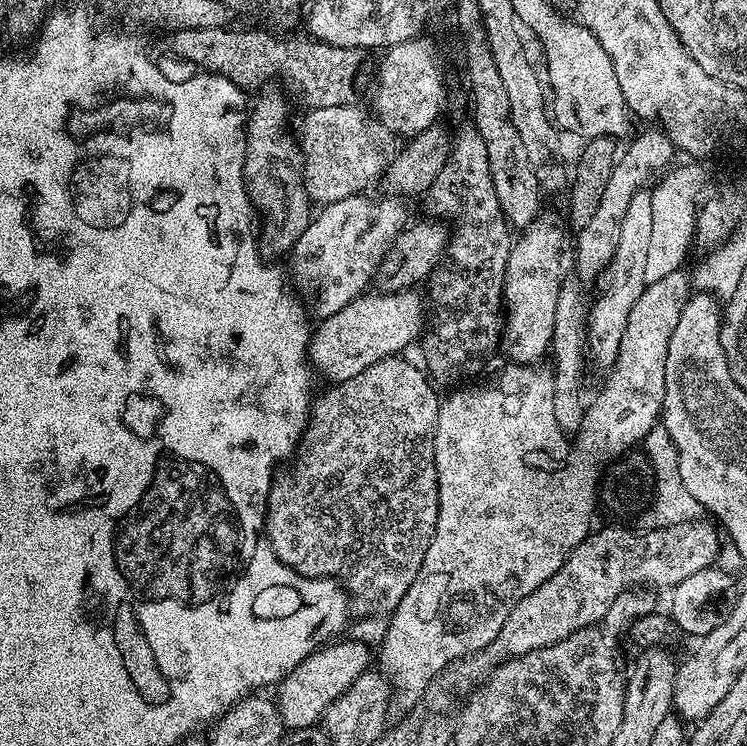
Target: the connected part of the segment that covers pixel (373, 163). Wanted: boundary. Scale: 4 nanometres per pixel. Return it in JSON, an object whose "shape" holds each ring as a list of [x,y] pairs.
{"shape":[[[326,106],[305,111],[298,143],[303,163],[303,183],[311,201],[350,198],[368,190],[388,171],[390,129],[375,115],[363,116],[359,107]]]}

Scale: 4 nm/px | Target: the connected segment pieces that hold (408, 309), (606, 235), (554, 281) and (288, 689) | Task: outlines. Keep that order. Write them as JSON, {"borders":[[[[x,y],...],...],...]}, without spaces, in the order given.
{"borders":[[[[401,290],[383,294],[384,296],[365,294],[357,300],[351,300],[346,306],[342,306],[342,310],[323,317],[317,328],[315,325],[308,341],[307,361],[309,365],[315,371],[317,368],[329,380],[327,382],[329,385],[335,386],[354,378],[354,374],[362,374],[362,370],[374,366],[374,362],[382,362],[388,356],[403,353],[403,348],[408,348],[415,340],[417,343],[421,339],[422,329],[426,324],[426,312],[424,320],[424,312],[420,309],[420,296],[417,292],[416,290]]],[[[662,130],[655,131],[638,133],[629,142],[628,149],[625,152],[623,149],[619,153],[594,218],[590,219],[585,229],[575,233],[576,264],[580,267],[581,277],[599,277],[602,270],[608,267],[609,262],[614,258],[614,250],[618,248],[618,230],[622,230],[622,218],[626,218],[626,206],[630,206],[630,198],[634,198],[634,194],[649,187],[648,179],[652,176],[652,168],[669,167],[667,164],[671,162],[672,152],[674,153],[672,139]]],[[[547,212],[521,231],[508,252],[504,279],[506,350],[509,361],[515,365],[535,365],[551,347],[559,292],[564,281],[561,254],[562,230]]],[[[329,642],[311,652],[301,664],[294,666],[275,689],[274,703],[285,729],[303,730],[319,725],[324,712],[336,701],[363,672],[369,671],[374,656],[360,644]]]]}

